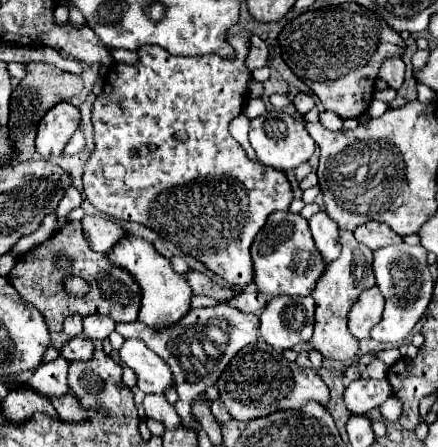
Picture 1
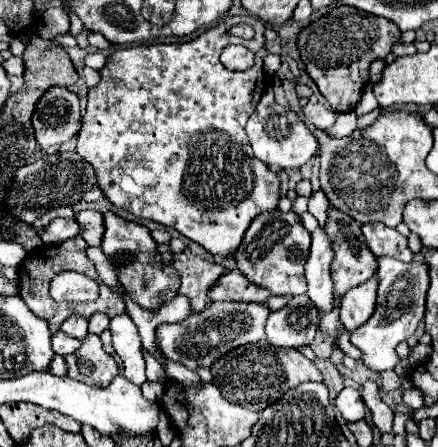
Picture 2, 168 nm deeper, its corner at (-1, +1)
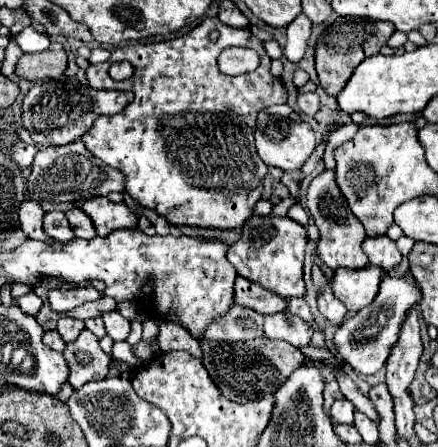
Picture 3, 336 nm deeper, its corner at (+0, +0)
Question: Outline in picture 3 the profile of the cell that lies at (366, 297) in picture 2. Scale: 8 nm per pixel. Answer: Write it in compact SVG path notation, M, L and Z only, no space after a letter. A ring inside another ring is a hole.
M373 265L363 269L335 269L329 287L349 311L361 311L379 293L381 277L383 269Z

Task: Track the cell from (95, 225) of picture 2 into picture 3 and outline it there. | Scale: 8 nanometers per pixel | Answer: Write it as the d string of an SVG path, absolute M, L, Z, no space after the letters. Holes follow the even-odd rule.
M71 207L69 211L65 211L65 217L67 217L67 221L69 221L69 225L71 225L73 233L75 233L75 237L93 239L93 235L97 235L97 233L95 233L95 227L93 227L91 217L89 217L87 213L83 213L81 209Z

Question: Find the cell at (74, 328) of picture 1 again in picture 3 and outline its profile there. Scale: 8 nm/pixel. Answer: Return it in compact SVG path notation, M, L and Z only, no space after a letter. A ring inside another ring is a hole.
M63 317L63 319L57 323L57 331L59 331L59 333L61 333L61 337L65 339L65 343L75 341L75 339L77 339L77 335L79 335L83 329L85 329L85 325L83 325L83 321L79 321L79 319Z

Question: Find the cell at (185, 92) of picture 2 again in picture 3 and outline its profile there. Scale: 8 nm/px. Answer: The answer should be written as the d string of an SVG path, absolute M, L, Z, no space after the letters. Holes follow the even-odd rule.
M207 17L203 23L199 23L195 29L191 29L187 35L183 37L177 37L173 41L163 41L163 43L135 43L135 45L125 45L125 47L117 47L109 61L105 63L95 63L95 65L89 65L87 67L87 79L89 79L89 85L95 87L95 89L117 89L117 91L131 91L135 95L135 99L117 115L101 115L95 125L83 135L83 143L85 147L95 155L99 157L103 163L111 165L111 167L117 167L119 171L123 171L125 175L125 181L127 181L127 193L141 205L141 207L147 207L147 209L155 209L159 215L163 215L171 225L191 225L191 227L221 227L221 229L235 229L235 227L241 227L251 215L253 215L253 207L255 203L261 199L261 189L263 189L263 177L267 175L267 165L261 161L261 157L257 155L257 149L255 149L255 141L253 141L253 133L255 133L255 123L257 123L257 113L265 107L271 107L271 105L277 105L277 103L287 103L287 89L285 85L281 83L279 77L273 77L271 71L269 71L269 65L271 65L271 59L269 55L265 53L263 49L263 43L251 35L249 29L233 29L233 27L227 27L223 25L217 17ZM213 31L219 31L219 39L217 41L211 41L209 39L209 33ZM231 45L243 45L243 47L249 47L253 51L259 53L261 57L261 65L251 71L251 73L245 73L245 75L225 75L217 69L217 57L219 53L225 49L225 47L231 47ZM119 61L129 61L133 67L135 67L135 75L127 81L113 81L109 77L109 65L111 63L119 63Z

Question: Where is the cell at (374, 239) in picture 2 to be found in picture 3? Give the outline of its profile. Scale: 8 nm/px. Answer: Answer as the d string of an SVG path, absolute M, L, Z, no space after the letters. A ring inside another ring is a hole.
M387 235L381 237L367 237L363 241L363 251L371 265L381 267L385 271L395 269L401 263L401 253L395 247L395 241L391 241Z

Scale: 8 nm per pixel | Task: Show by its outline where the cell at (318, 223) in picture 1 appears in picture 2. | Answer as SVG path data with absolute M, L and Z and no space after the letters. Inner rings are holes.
M318 226L312 232L312 248L306 262L306 280L308 280L306 294L322 312L330 312L334 308L332 278L330 278L332 262L334 262L334 252L330 238L326 236L324 226Z

